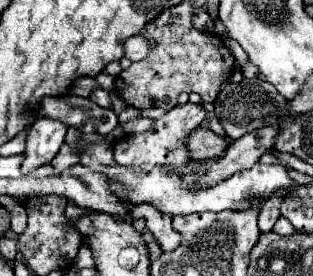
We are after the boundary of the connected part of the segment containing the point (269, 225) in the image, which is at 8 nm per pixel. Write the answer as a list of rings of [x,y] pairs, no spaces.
[[[287,189],[274,193],[269,197],[267,203],[261,207],[261,213],[259,213],[259,229],[261,229],[261,233],[269,233],[273,229],[277,217],[280,217],[281,197],[287,195],[287,193],[289,193]]]

